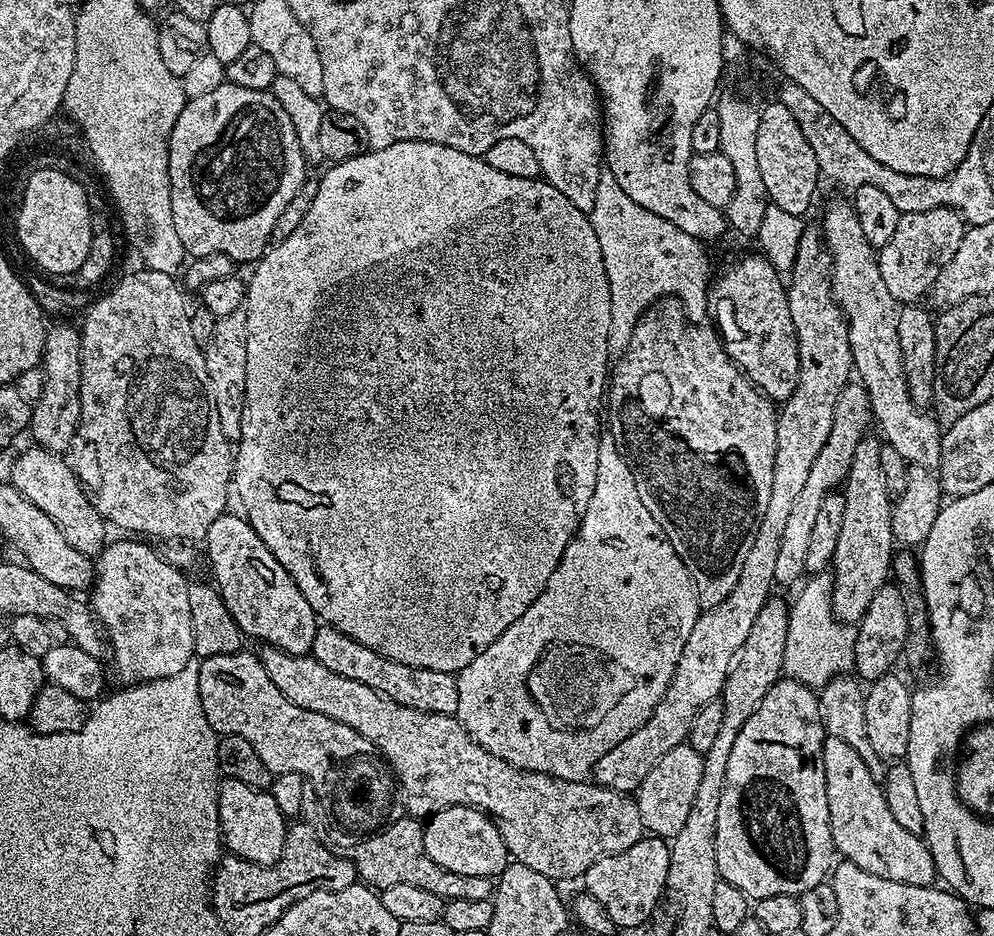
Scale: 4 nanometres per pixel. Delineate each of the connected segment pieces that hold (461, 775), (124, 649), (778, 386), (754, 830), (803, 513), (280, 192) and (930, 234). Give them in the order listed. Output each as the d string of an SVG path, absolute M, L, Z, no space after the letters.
M267 646L261 647L261 649L259 649L258 655L262 666L266 670L266 674L270 674L270 682L274 682L274 686L278 686L278 690L282 695L290 698L290 702L294 702L294 706L302 706L302 710L312 710L314 714L326 714L326 718L334 718L334 722L344 722L346 726L350 726L350 730L356 730L358 734L362 734L362 738L366 738L369 743L376 747L377 752L384 757L389 769L394 773L399 787L402 789L402 804L403 807L404 804L408 807L407 815L409 817L427 818L434 812L440 812L444 808L449 808L452 804L467 804L480 809L481 812L487 812L489 816L498 821L496 829L498 830L498 834L502 834L502 842L506 842L506 850L509 857L517 864L530 866L530 870L538 870L538 874L550 878L553 882L572 880L575 876L576 879L583 877L584 872L590 870L590 866L598 858L609 856L610 854L618 854L622 850L630 850L630 846L634 846L634 842L638 842L645 835L646 829L642 822L642 814L638 814L638 806L631 795L623 792L615 792L595 782L563 780L562 778L554 778L546 774L527 772L521 768L515 768L514 766L510 766L510 762L502 762L502 758L494 758L494 754L482 750L482 746L478 746L478 742L472 740L467 730L460 725L460 721L455 716L410 710L398 702L394 702L389 696L383 696L378 690L374 690L370 686L362 686L362 682L354 682L352 678L342 678L342 674L334 674L334 670L326 670L326 666L322 666L322 662L318 662L311 654L295 656L294 654L286 654L282 650Z
M124 538L128 540L116 540L105 543L104 549L100 551L99 556L94 560L94 579L90 589L90 607L95 613L96 619L102 625L103 631L106 633L107 643L110 645L110 656L112 652L112 668L116 671L116 676L124 686L131 686L146 680L157 680L158 678L170 678L170 674L178 674L178 670L182 670L186 666L186 662L190 662L194 658L194 626L190 626L190 583L189 577L184 576L185 573L175 566L160 553L155 552L148 544L143 544L140 538Z
M763 254L755 255L742 257L717 280L715 277L706 293L706 300L709 305L712 303L712 316L716 319L714 328L724 343L726 354L762 395L773 402L783 402L790 398L790 394L794 394L794 386L798 386L798 338L794 330L794 318L790 318L788 290L781 273Z
M781 678L770 690L766 690L766 698L746 718L746 726L738 730L738 738L734 738L734 747L730 749L730 759L726 765L726 786L722 786L722 802L718 802L718 830L716 831L716 857L720 879L730 882L730 886L738 886L749 901L755 902L762 898L774 898L774 894L800 897L806 890L814 890L814 886L825 883L834 867L834 845L830 830L830 802L826 802L826 770L822 762L821 750L824 748L824 721L820 719L820 702L817 693L799 684L796 680Z
M849 382L838 394L838 406L834 406L834 426L830 426L830 438L826 438L826 446L818 450L818 458L814 458L814 466L810 466L810 475L806 477L806 486L798 493L794 506L790 506L790 515L786 522L782 543L778 545L778 559L774 565L776 584L792 584L799 576L805 575L804 563L810 542L810 533L814 521L818 519L818 510L822 502L831 492L837 491L848 479L850 464L854 462L854 454L858 450L858 442L869 435L873 423L872 402L864 385Z
M226 82L218 86L218 90L205 94L203 98L188 100L182 114L178 114L178 122L174 122L174 130L170 134L168 143L170 210L174 218L174 230L178 233L178 239L182 241L185 253L192 258L206 254L226 254L226 258L235 260L240 266L248 263L251 265L259 260L270 247L274 222L278 222L282 210L286 210L287 204L292 201L294 194L298 194L298 190L304 184L306 179L304 168L306 169L306 161L298 146L298 134L294 134L294 125L290 122L290 117L286 115L286 110L282 110L282 106L278 106L271 91L246 90L246 86L234 86Z
M953 208L903 213L890 242L886 242L886 246L878 252L880 273L882 282L886 282L886 290L890 290L892 297L904 306L919 301L916 300L919 296L927 297L946 262L954 258L965 231L964 217Z

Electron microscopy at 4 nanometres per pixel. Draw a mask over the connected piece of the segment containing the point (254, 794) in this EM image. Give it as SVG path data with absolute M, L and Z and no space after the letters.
M223 779L219 790L219 824L221 841L231 855L262 866L272 865L281 857L288 820L280 812L271 791L257 790L237 780Z

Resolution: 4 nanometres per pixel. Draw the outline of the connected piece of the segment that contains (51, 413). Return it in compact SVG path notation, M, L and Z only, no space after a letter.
M56 322L47 329L44 334L44 359L42 371L44 374L44 389L38 399L31 405L32 419L30 421L30 433L39 447L45 448L47 452L57 454L67 453L76 433L76 423L80 421L80 330L72 322Z

